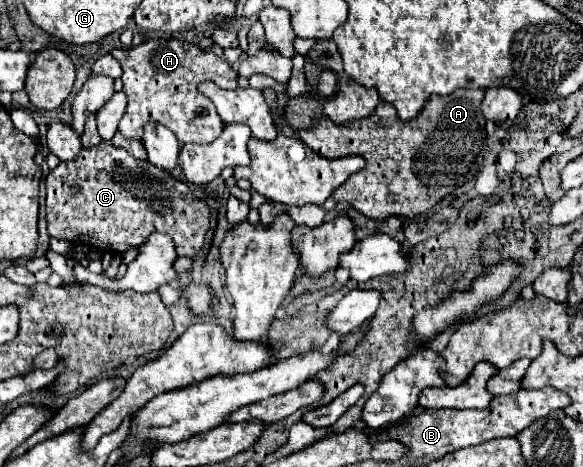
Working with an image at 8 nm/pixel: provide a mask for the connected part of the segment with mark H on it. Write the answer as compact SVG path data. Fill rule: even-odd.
M147 40L127 50L113 48L111 54L123 66L123 90L129 96L125 116L119 122L121 134L127 138L141 138L141 128L147 122L159 122L171 128L181 144L209 144L221 134L223 122L211 100L207 100L197 86L199 82L211 80L221 88L237 88L238 74L211 50L203 50L185 40Z

